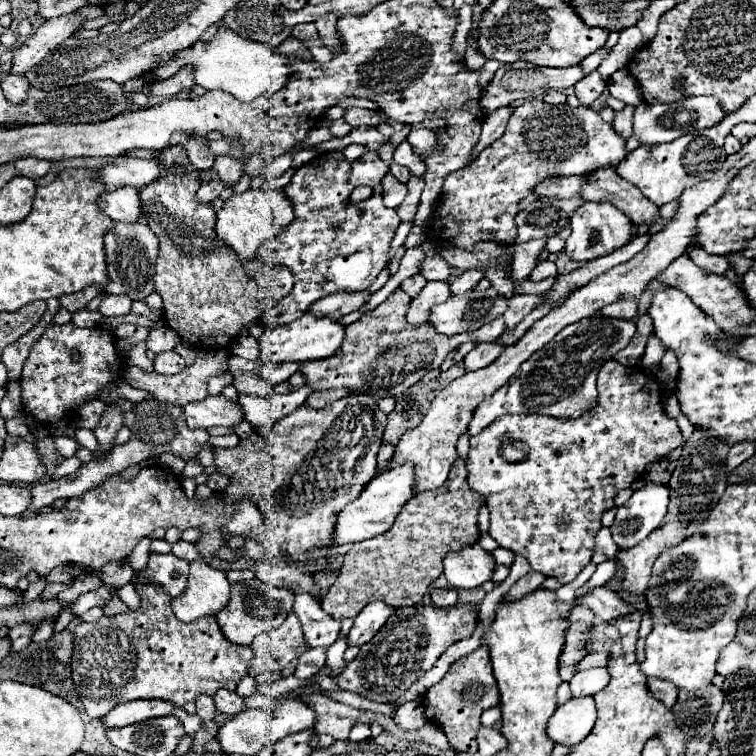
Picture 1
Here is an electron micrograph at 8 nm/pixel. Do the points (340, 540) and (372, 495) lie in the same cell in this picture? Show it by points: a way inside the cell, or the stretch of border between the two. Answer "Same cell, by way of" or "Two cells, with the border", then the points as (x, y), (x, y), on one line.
Same cell, by way of (364, 518)

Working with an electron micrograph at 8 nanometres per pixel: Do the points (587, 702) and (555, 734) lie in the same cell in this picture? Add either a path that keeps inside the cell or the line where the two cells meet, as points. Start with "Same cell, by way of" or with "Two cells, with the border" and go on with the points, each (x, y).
Same cell, by way of (575, 723)

